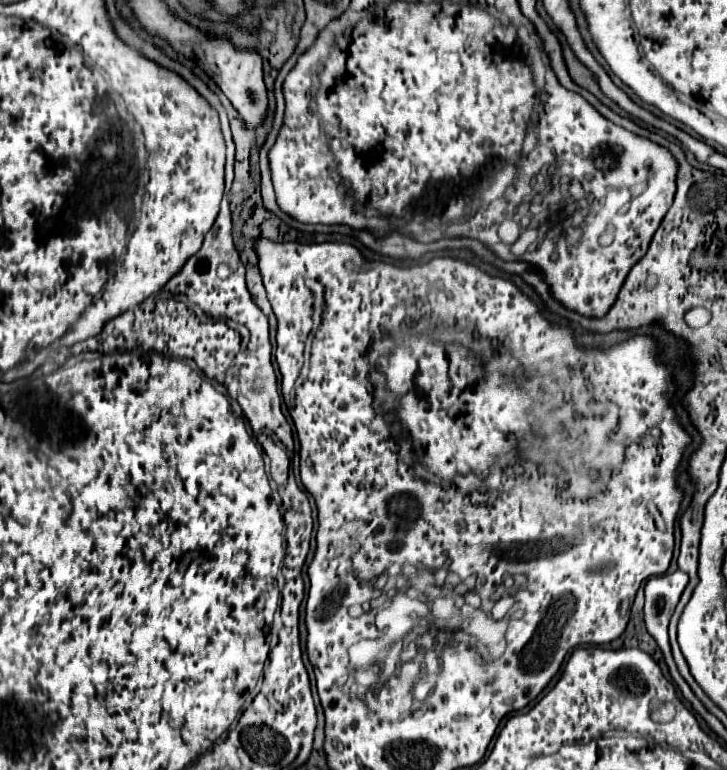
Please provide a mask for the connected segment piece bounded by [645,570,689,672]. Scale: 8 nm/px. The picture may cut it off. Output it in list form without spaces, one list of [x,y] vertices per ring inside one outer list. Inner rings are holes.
[[[677,570],[673,574],[653,576],[645,584],[645,626],[647,626],[647,632],[659,644],[663,658],[671,672],[673,670],[677,672],[677,666],[671,656],[667,626],[669,626],[669,618],[683,594],[687,582],[689,582],[689,578],[685,576],[685,572]]]

